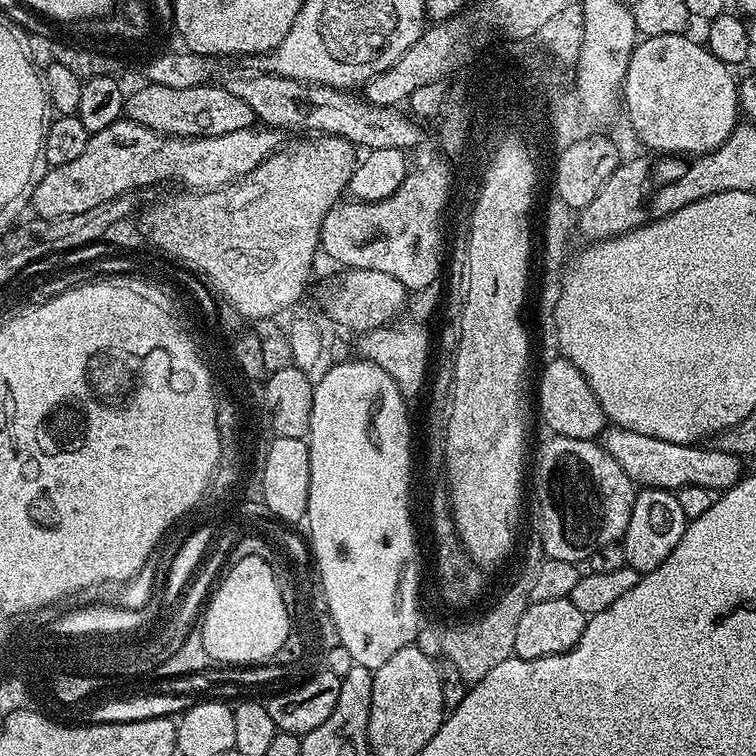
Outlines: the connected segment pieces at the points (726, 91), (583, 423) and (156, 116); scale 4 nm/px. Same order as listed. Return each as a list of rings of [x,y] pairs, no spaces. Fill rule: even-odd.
[[[662,34],[661,36],[649,36],[641,39],[637,43],[635,50],[632,51],[632,57],[628,63],[622,89],[622,108],[624,104],[625,110],[628,111],[628,124],[636,131],[637,138],[646,147],[653,148],[653,150],[648,150],[656,154],[683,154],[685,157],[691,158],[693,156],[700,156],[704,152],[713,152],[718,146],[722,146],[722,142],[726,142],[726,138],[730,138],[730,134],[736,129],[738,123],[740,98],[738,95],[737,77],[732,77],[733,69],[718,58],[714,58],[714,54],[710,54],[707,47],[701,41],[699,44],[698,41],[691,40],[690,37],[691,35],[688,34]]]
[[[552,360],[540,372],[540,416],[549,433],[579,440],[596,440],[606,427],[606,417],[590,382],[569,360]]]
[[[151,82],[145,83],[136,93],[129,95],[126,100],[127,119],[133,120],[160,132],[163,136],[217,136],[218,134],[234,134],[234,130],[246,130],[257,123],[256,115],[234,94],[230,94],[223,86],[216,88],[212,82],[191,86],[189,89],[175,89]]]

